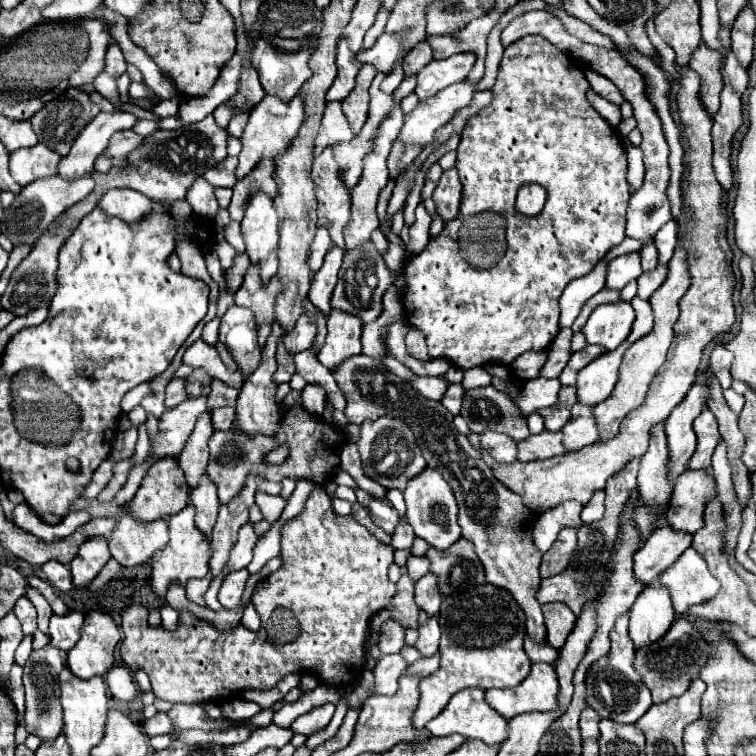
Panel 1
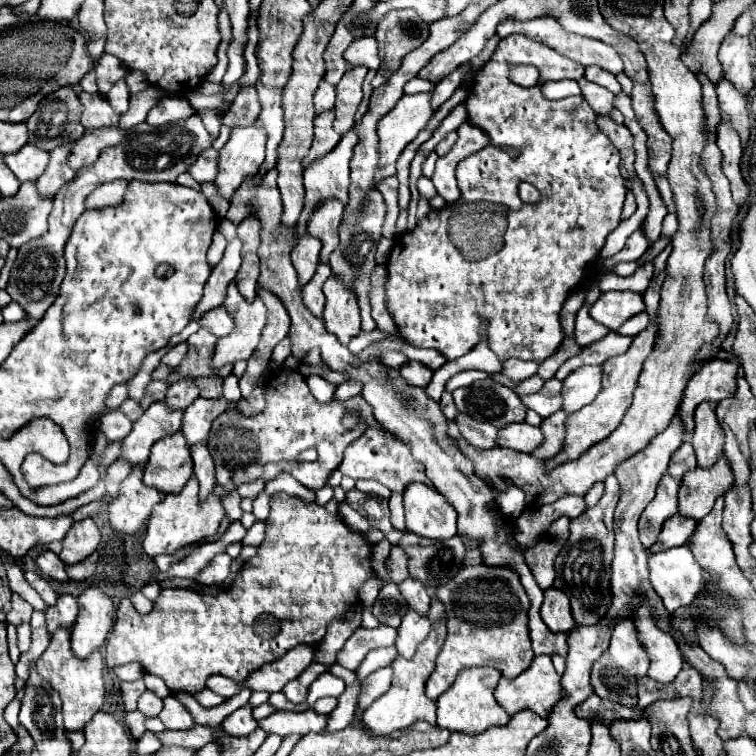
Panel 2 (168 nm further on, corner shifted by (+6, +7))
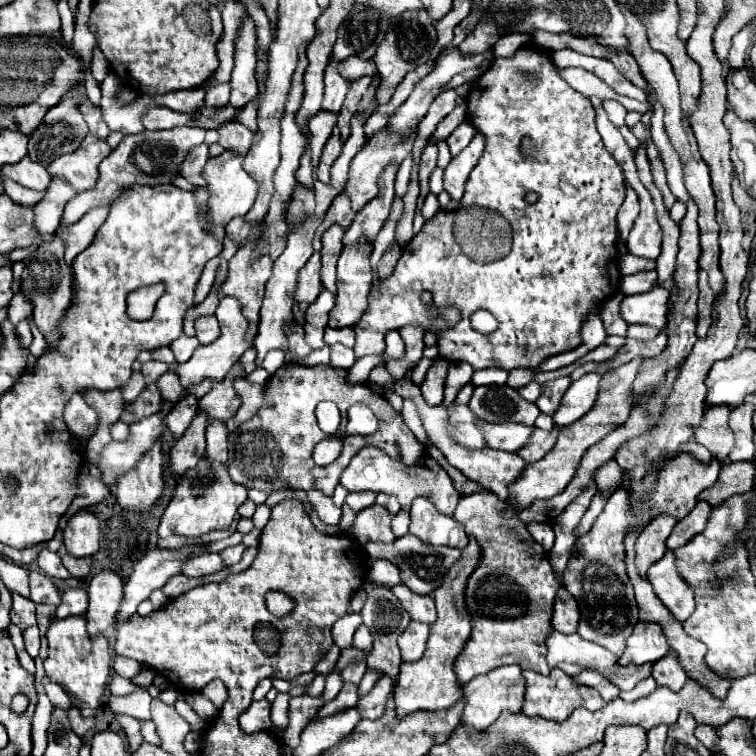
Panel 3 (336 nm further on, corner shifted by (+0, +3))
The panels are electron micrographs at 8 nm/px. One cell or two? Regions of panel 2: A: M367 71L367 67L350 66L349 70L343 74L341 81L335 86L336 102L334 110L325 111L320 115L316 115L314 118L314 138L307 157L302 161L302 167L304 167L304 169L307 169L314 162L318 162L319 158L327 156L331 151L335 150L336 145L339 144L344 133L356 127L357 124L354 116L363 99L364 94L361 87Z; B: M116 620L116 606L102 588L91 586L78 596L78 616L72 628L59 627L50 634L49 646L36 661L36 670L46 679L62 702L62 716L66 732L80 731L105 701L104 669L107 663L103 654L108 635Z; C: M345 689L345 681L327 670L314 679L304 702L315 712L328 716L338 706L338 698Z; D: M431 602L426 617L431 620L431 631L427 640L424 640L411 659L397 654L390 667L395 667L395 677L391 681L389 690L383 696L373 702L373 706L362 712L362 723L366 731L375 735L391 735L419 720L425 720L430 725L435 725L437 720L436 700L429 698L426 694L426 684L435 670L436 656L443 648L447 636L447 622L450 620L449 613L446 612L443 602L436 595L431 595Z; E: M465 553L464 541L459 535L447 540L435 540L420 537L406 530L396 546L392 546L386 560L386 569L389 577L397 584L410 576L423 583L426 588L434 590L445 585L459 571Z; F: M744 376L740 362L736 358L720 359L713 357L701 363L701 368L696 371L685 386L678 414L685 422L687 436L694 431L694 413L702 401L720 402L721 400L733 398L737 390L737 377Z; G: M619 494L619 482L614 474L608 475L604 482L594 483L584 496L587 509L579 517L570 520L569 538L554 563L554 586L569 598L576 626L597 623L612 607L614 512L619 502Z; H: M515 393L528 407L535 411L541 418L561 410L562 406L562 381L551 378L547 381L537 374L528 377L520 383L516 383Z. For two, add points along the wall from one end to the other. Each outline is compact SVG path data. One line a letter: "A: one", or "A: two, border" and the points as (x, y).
A: two, border (334, 110), (331, 126), (342, 135)
B: two, border (72, 628), (70, 647), (76, 654), (83, 657), (95, 649), (102, 649)
C: two, border (337, 698), (334, 696), (323, 696), (312, 707)
D: one
E: two, border (396, 546), (407, 557), (406, 566), (409, 575)
F: one
G: two, border (604, 482), (602, 495), (595, 504), (587, 508)
H: two, border (544, 381), (536, 392), (520, 396)

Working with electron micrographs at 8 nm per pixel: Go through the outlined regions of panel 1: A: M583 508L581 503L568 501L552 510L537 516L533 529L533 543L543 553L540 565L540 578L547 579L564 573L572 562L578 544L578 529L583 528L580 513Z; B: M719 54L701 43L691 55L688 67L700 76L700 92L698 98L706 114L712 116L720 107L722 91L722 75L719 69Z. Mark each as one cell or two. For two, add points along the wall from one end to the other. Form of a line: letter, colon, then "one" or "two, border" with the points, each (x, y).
A: two, border (577, 529), (572, 526), (562, 528), (544, 553)
B: one

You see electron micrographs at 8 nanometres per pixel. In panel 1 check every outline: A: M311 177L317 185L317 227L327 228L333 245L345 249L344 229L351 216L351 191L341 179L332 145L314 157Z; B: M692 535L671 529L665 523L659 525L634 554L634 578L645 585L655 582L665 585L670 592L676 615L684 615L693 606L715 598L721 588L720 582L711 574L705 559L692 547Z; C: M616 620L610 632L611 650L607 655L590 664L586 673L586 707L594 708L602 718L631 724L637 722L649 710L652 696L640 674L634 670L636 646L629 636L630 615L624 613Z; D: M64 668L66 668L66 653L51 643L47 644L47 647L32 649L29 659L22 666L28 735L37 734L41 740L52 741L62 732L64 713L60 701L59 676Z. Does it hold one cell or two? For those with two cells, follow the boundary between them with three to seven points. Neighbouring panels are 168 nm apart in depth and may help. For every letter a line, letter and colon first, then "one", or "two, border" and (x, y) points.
A: one
B: two, border (691, 547), (689, 546), (669, 565), (657, 577), (657, 581)
C: one
D: one

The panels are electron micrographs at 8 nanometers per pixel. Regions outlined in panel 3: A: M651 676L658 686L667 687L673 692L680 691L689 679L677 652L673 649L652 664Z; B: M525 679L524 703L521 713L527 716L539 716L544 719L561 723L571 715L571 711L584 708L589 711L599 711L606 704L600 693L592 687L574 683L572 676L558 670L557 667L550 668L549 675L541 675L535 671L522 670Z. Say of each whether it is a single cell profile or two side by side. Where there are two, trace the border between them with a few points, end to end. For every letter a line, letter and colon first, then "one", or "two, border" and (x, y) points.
A: one
B: one

